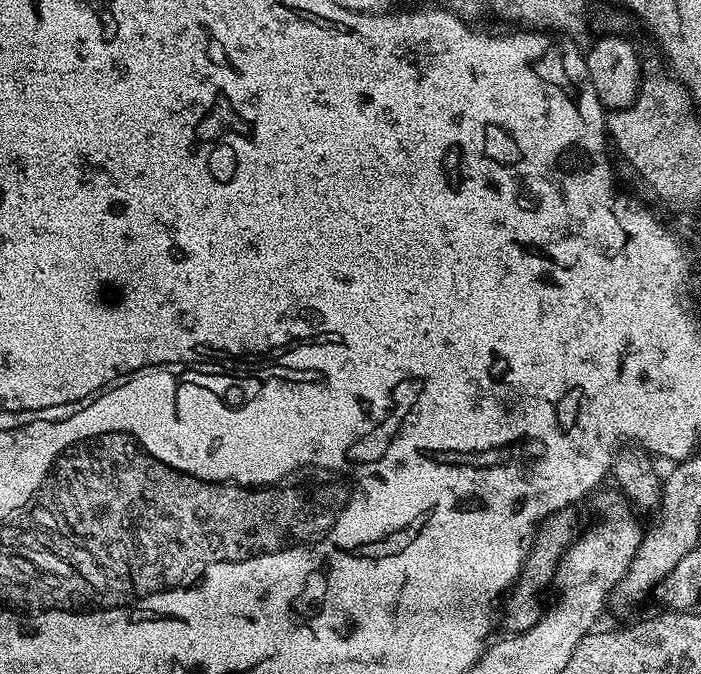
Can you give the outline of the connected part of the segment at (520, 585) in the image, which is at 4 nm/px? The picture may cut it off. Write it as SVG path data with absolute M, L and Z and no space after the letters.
M556 512L552 516L545 516L540 521L540 527L536 529L536 535L532 537L532 547L528 550L528 556L524 559L524 568L520 571L520 577L510 589L508 601L504 604L504 632L508 634L515 634L517 632L525 632L534 626L540 620L542 613L546 608L546 600L544 604L544 591L549 591L550 585L556 579L556 567L561 558L564 557L564 551L572 544L572 541L578 534L578 527L574 521L568 517L564 512Z

